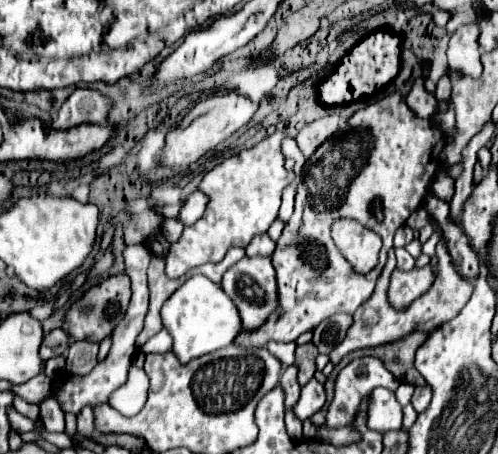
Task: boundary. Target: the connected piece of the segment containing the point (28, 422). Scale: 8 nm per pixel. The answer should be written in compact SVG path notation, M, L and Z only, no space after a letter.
M10 407L8 409L8 415L10 415L10 427L12 429L16 429L18 433L28 433L28 431L32 431L34 429L34 421L32 419L28 419L28 417L24 417L24 415L20 415L14 407Z

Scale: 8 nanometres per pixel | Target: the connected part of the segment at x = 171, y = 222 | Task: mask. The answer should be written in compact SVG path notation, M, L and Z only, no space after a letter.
M177 217L167 220L162 225L162 232L165 235L165 238L171 243L175 243L180 238L183 232L184 226L178 220Z

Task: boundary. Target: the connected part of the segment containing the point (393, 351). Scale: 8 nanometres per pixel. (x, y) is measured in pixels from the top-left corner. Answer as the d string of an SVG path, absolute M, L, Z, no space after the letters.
M410 333L408 337L394 341L390 345L384 345L382 361L386 369L400 381L400 383L410 383L410 385L424 385L426 381L422 375L414 369L414 353L426 339L424 333Z

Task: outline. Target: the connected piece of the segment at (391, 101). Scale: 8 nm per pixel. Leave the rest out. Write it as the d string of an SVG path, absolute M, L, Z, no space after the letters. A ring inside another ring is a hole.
M390 93L376 103L356 111L346 129L324 141L304 163L302 179L296 189L294 215L284 227L272 263L278 277L278 311L256 331L240 333L236 343L242 347L262 347L272 341L296 341L302 333L314 329L334 313L350 313L370 297L376 279L386 263L396 229L420 207L426 197L432 175L440 169L440 153L446 135L430 119L420 119L406 105L402 93ZM374 197L382 199L384 219L376 221L370 213ZM338 219L354 219L378 233L384 241L378 265L368 273L358 273L332 241L332 225ZM282 307L282 311L280 311Z

